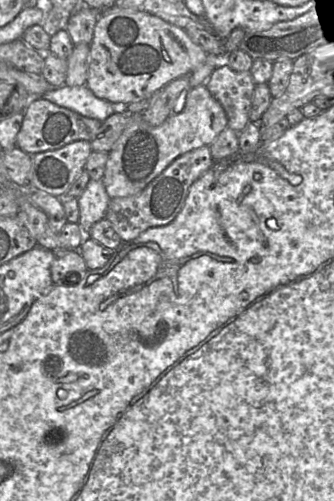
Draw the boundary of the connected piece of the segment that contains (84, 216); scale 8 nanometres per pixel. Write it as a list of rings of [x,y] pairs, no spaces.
[[[90,179],[86,189],[77,200],[79,204],[78,224],[87,237],[91,227],[96,222],[105,219],[111,199],[102,180]]]

